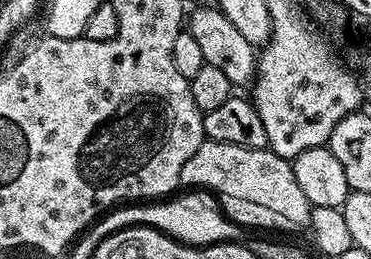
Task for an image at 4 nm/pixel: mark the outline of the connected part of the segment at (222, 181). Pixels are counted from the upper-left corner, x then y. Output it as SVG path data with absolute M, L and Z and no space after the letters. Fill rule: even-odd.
M206 139L200 149L184 161L184 169L180 169L180 184L186 189L205 189L218 195L228 194L256 201L273 212L279 212L298 229L305 228L310 221L311 205L296 182L293 162L282 159L269 149L252 149Z

